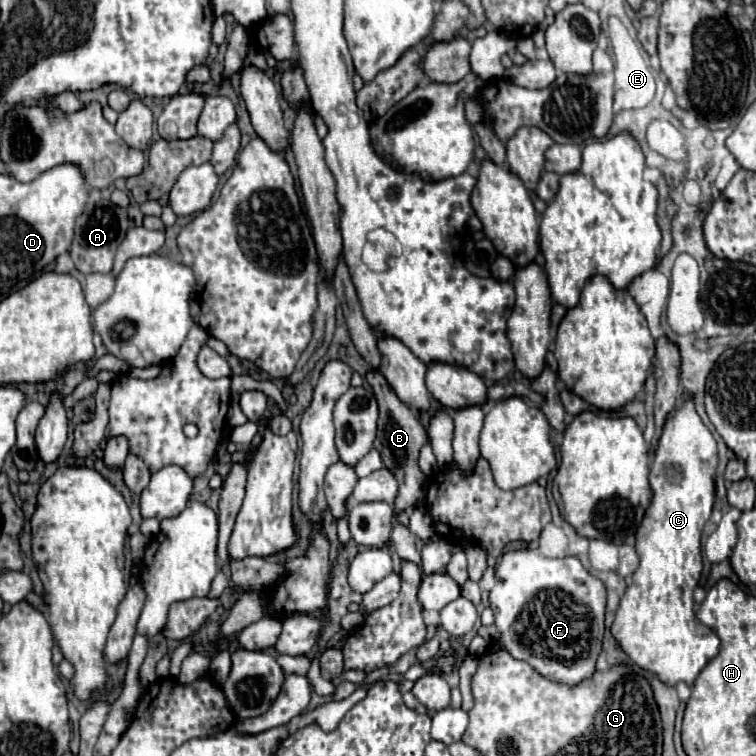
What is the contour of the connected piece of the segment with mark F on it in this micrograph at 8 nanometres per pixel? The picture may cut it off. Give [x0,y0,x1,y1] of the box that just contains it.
[490,549,606,685]

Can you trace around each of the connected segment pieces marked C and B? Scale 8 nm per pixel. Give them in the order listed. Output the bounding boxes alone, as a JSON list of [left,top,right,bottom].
[[612,401,720,687],[364,369,426,517]]

